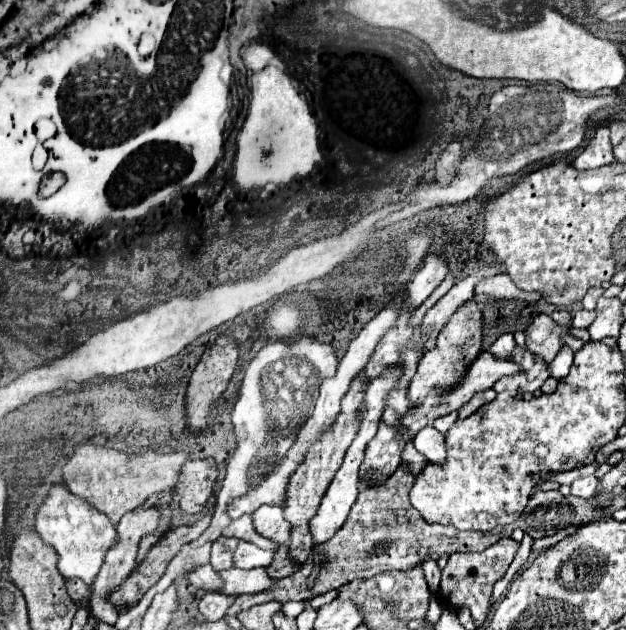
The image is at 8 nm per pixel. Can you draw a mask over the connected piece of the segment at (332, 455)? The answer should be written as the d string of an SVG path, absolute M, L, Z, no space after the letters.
M361 372L361 374L357 374L353 378L351 388L343 396L343 400L341 400L341 412L335 418L335 422L331 424L331 428L325 434L321 434L321 438L311 446L311 450L307 450L303 462L297 466L297 470L289 478L289 484L287 484L287 500L285 500L285 506L283 506L283 514L285 514L287 522L291 524L289 558L293 562L303 564L307 560L307 556L311 554L311 550L313 550L313 538L311 538L311 532L309 532L309 524L307 522L315 516L315 512L317 512L317 508L321 504L321 498L323 498L327 486L331 484L335 472L339 470L339 466L341 466L341 462L345 458L347 448L351 446L353 438L357 436L357 430L359 430L359 414L363 410L365 390L367 390L367 380L365 380L365 372Z

